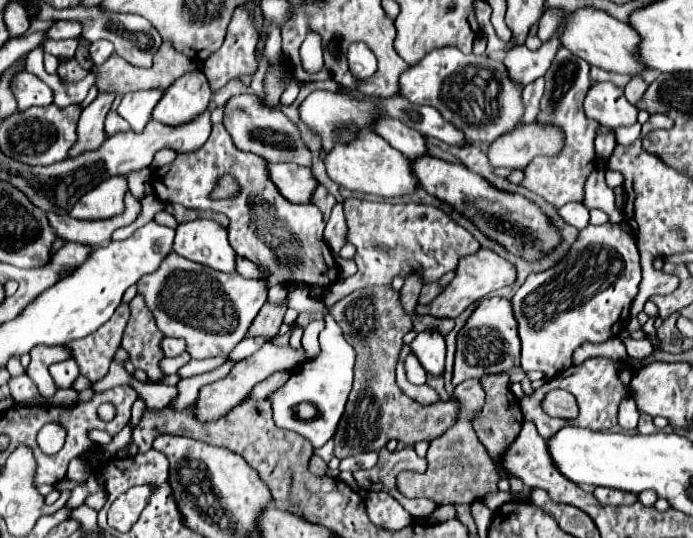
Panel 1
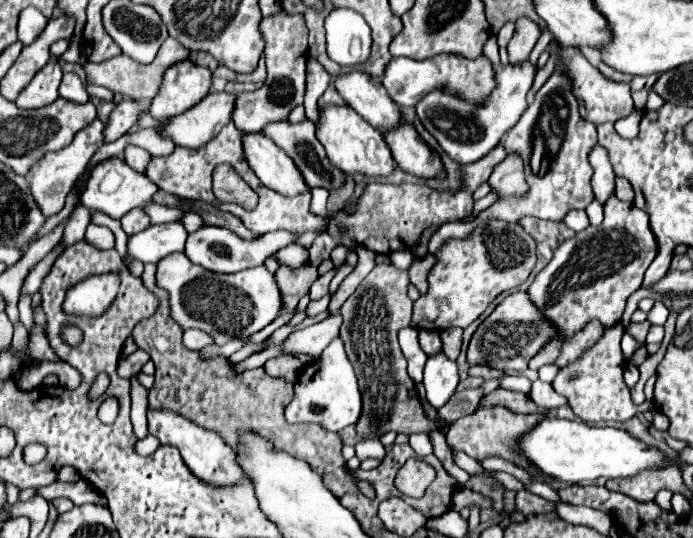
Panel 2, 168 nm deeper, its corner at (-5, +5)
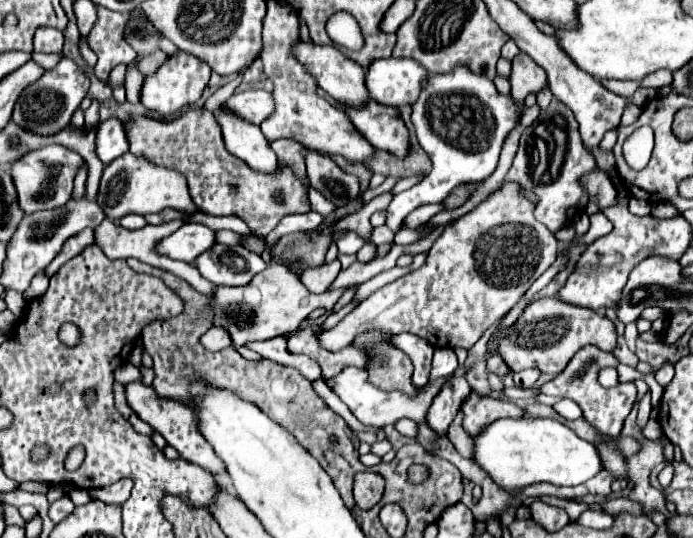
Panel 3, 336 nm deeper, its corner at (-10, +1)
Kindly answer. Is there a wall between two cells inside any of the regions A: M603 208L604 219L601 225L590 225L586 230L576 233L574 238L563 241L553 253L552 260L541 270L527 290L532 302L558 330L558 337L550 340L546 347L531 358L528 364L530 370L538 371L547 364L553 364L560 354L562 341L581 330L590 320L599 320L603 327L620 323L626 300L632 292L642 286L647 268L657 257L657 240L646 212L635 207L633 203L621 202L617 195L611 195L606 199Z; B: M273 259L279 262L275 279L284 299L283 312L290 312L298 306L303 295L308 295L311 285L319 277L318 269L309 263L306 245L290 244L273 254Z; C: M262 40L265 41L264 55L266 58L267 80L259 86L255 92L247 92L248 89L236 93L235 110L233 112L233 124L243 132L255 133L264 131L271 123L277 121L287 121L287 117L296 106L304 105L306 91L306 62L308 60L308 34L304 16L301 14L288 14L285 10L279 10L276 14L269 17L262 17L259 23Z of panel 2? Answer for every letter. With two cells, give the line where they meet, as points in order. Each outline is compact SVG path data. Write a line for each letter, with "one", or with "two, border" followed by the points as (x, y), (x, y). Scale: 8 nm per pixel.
A: one
B: two, border (279, 262), (282, 261), (293, 267), (305, 262), (308, 263)
C: one

